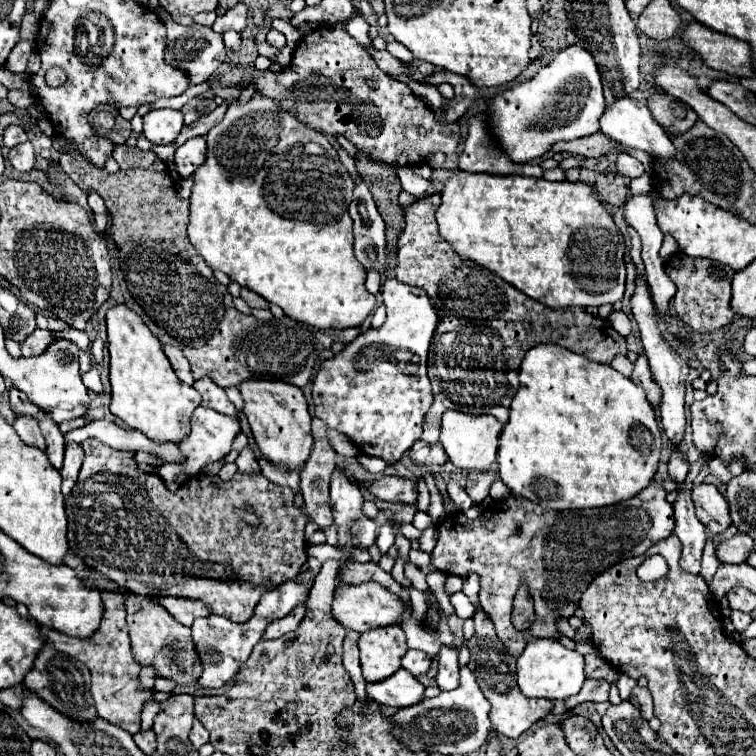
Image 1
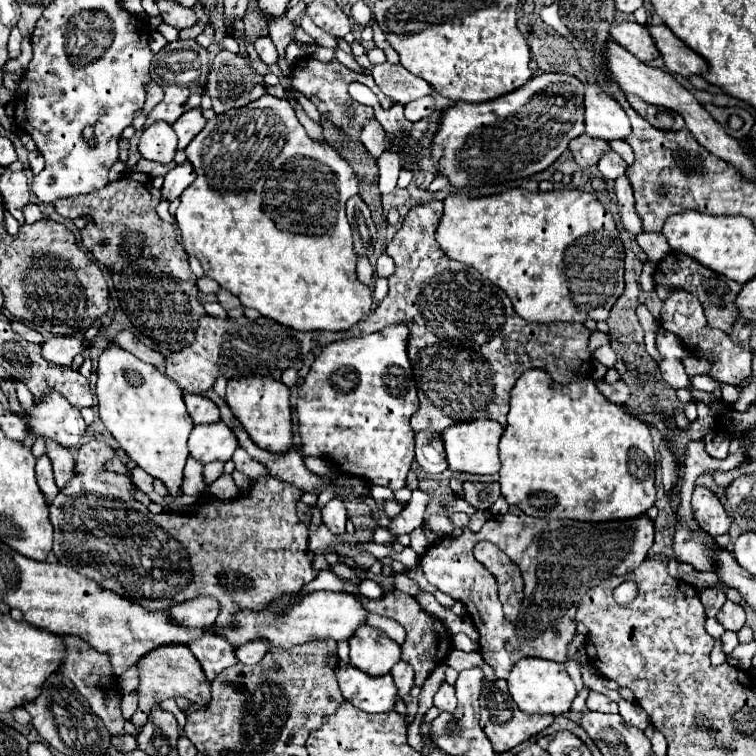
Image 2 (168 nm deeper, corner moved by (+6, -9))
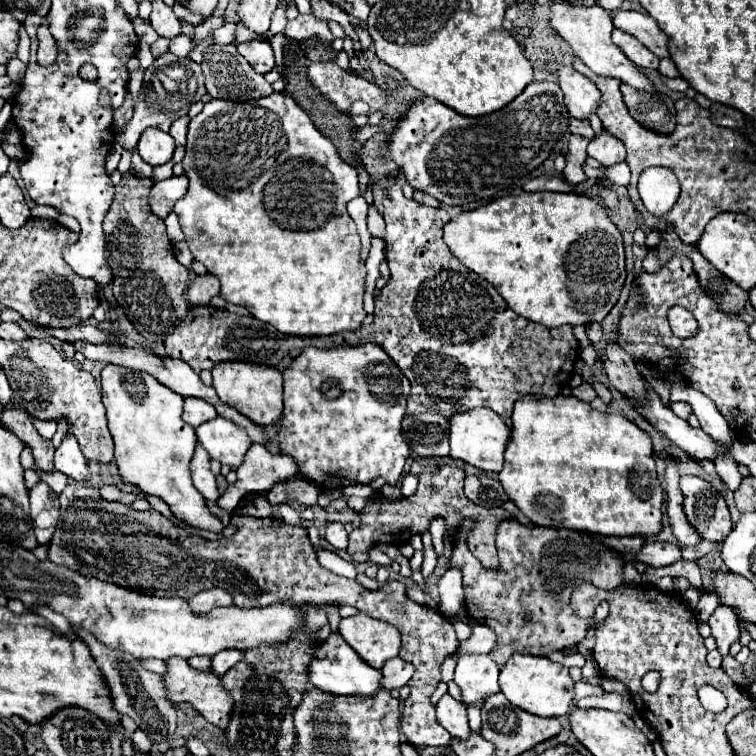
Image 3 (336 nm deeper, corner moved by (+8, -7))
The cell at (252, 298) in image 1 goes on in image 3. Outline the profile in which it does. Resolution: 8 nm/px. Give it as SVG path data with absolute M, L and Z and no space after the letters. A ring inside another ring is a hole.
M211 273L193 277L187 287L187 299L191 305L207 305L215 295L219 295L219 279Z

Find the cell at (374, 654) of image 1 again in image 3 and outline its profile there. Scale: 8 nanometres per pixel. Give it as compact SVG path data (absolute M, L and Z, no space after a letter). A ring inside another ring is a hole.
M355 613L341 619L339 633L359 653L359 657L375 669L381 669L387 659L397 657L401 647L399 631L367 613Z

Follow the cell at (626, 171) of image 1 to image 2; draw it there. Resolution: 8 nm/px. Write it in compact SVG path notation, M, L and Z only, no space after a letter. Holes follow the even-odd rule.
M615 151L605 153L599 159L597 167L599 167L599 173L603 175L603 179L607 179L607 181L615 181L617 177L625 175L625 171L627 171L627 163Z

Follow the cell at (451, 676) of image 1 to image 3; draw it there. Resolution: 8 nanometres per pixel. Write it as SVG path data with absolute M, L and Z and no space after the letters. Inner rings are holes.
M443 695L437 703L437 721L451 733L453 739L465 741L471 735L465 705L461 701L455 701L451 695Z

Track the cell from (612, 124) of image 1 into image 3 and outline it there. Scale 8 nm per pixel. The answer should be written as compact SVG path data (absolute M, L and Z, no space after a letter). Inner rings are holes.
M573 67L557 69L557 85L563 91L563 103L567 113L575 119L587 119L599 103L599 89Z

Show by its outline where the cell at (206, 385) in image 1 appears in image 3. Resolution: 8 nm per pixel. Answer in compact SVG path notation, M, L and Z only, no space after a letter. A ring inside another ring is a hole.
M189 397L185 399L185 407L183 407L183 421L189 423L191 427L199 427L205 421L211 421L217 417L217 411L213 405L209 405L203 399L195 399Z

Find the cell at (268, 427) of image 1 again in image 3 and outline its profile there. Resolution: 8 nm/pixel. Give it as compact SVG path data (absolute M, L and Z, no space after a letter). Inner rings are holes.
M225 361L211 369L213 389L219 399L235 407L241 415L249 417L255 425L275 425L283 411L283 379L275 367L243 363L243 361Z

